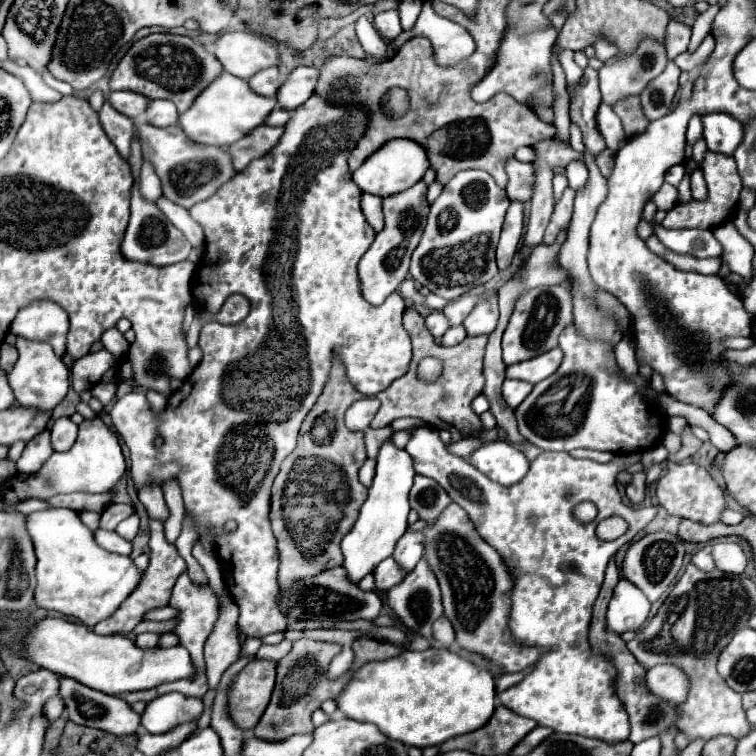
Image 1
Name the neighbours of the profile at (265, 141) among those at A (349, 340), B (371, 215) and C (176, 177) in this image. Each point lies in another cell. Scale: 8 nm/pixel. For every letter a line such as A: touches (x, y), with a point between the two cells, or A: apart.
A: touches (263, 156)
B: apart
C: touches (231, 159)

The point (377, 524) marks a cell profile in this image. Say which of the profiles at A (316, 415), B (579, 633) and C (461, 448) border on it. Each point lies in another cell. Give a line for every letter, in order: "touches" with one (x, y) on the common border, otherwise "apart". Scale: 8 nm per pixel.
A: touches (351, 528)
B: touches (411, 460)
C: apart

